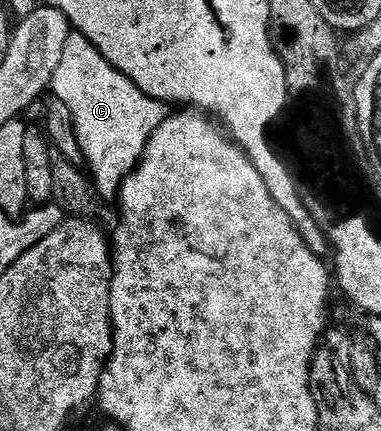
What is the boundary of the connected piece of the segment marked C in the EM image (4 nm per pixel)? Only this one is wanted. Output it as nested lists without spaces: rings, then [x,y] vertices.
[[[72,31],[57,74],[53,74],[50,91],[73,113],[77,138],[81,142],[86,171],[95,183],[101,199],[115,202],[125,178],[134,172],[147,149],[149,138],[169,114],[168,105],[145,95],[121,70],[114,68],[85,38],[85,34]]]

